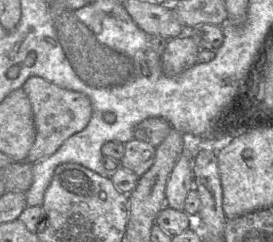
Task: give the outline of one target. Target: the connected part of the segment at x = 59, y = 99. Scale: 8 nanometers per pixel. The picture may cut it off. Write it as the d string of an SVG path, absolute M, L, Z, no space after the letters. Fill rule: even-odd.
M30 77L22 88L32 105L36 128L36 138L27 156L27 161L34 164L56 153L69 137L86 128L93 109L85 94L63 89L42 77Z

